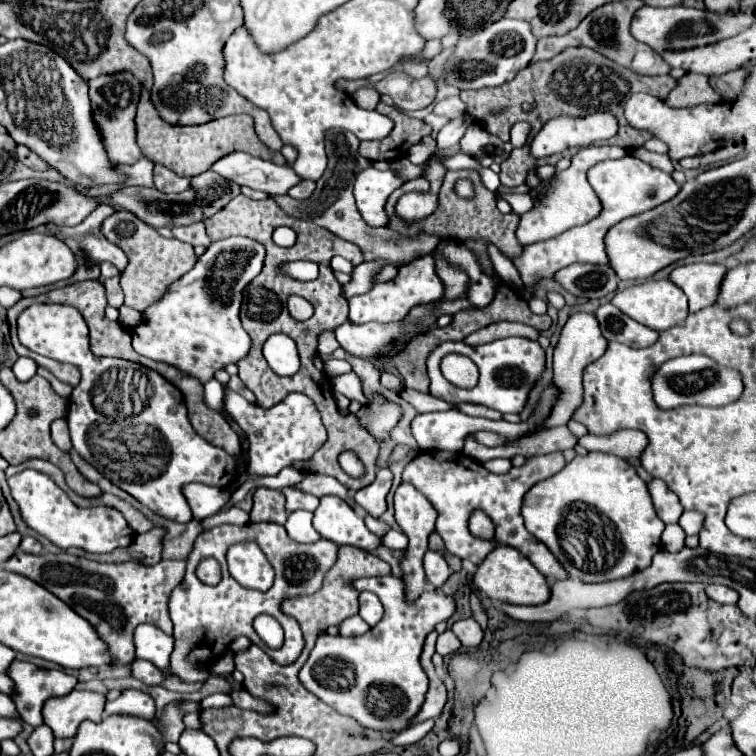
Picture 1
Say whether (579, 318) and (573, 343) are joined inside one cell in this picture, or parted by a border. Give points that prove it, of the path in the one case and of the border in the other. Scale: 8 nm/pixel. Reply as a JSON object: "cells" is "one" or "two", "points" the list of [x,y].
{"cells":"one","points":[[572,331]]}

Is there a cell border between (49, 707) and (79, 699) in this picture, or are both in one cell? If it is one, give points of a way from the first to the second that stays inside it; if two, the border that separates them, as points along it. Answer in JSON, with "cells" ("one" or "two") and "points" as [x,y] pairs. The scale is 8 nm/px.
{"cells":"one","points":[[64,707]]}

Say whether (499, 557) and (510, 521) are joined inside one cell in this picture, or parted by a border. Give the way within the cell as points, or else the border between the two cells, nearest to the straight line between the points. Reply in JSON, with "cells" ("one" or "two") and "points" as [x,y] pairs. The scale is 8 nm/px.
{"cells":"two","points":[[480,564],[495,548],[495,545],[511,546],[524,554],[543,576],[549,579]]}

